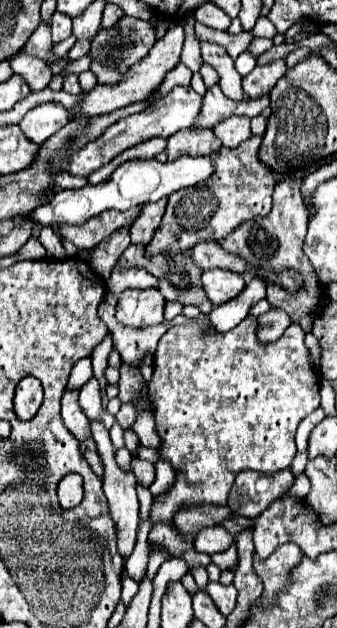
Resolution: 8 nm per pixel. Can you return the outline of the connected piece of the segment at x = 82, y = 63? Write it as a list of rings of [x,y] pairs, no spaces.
[[[82,56],[78,60],[70,60],[68,66],[64,68],[62,76],[68,76],[68,74],[80,74],[84,70],[88,70],[88,64],[90,64],[90,56]]]

